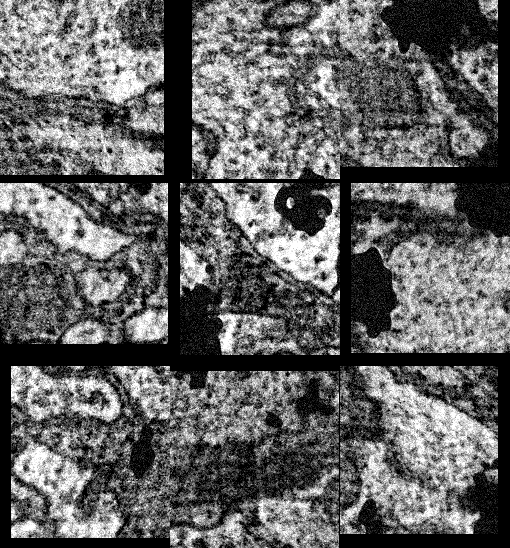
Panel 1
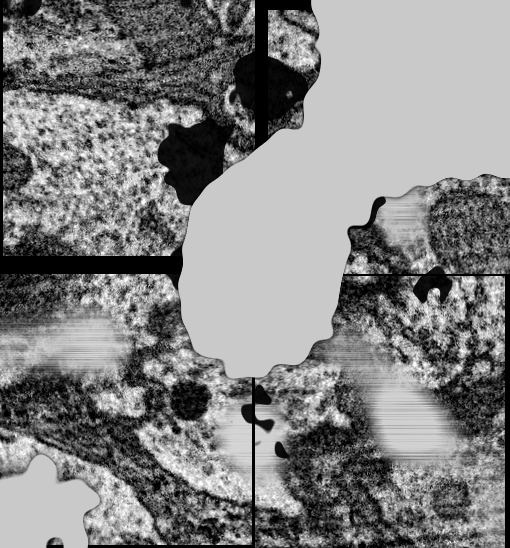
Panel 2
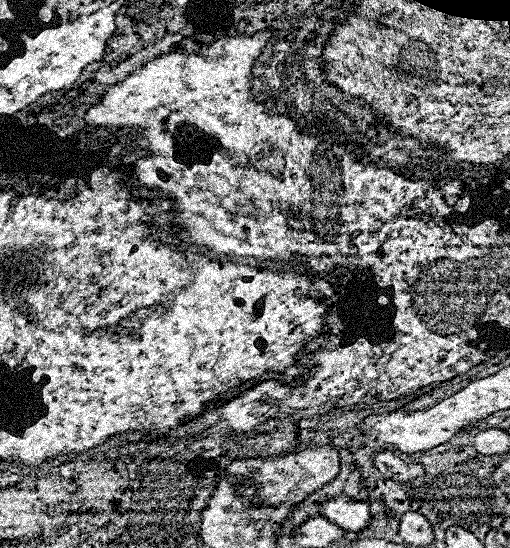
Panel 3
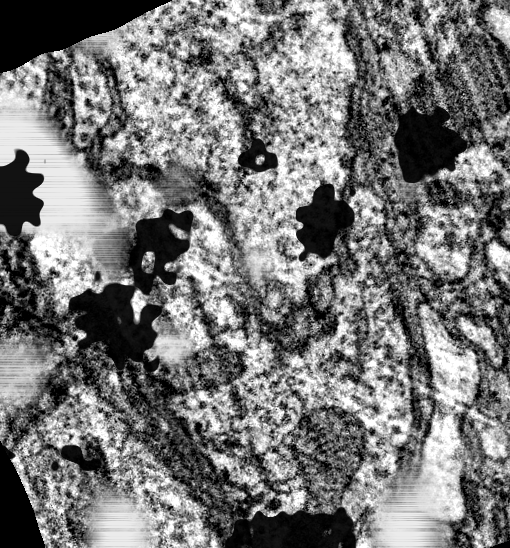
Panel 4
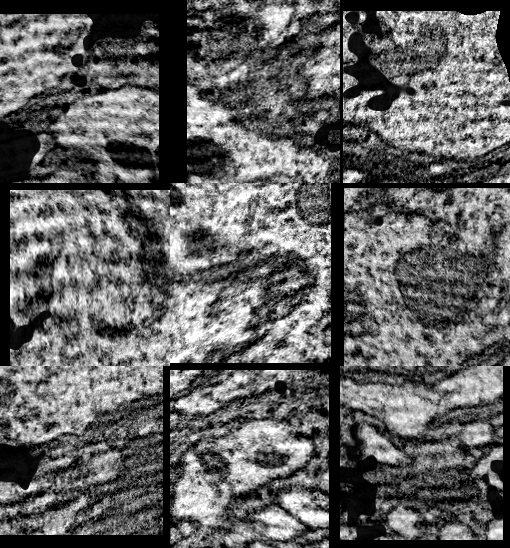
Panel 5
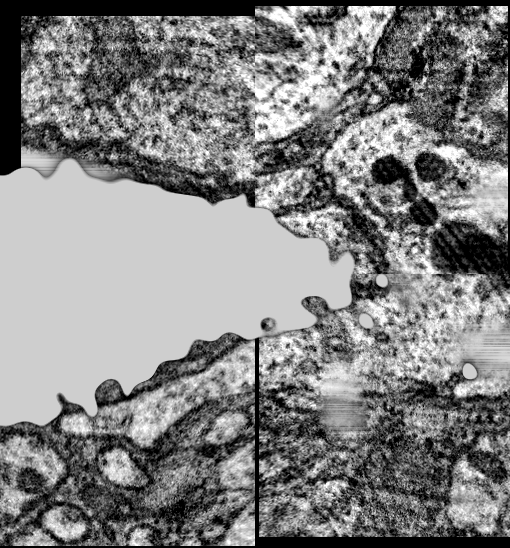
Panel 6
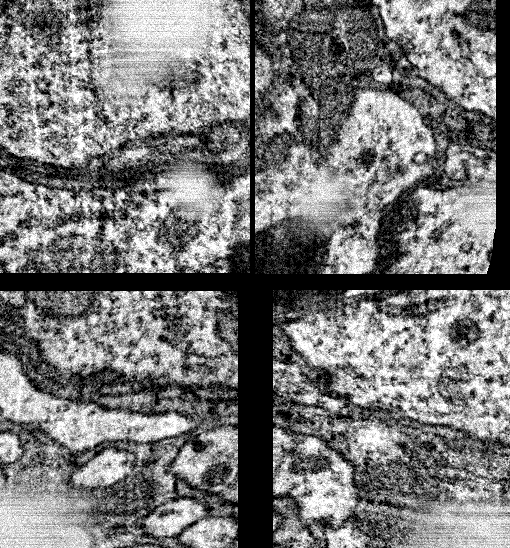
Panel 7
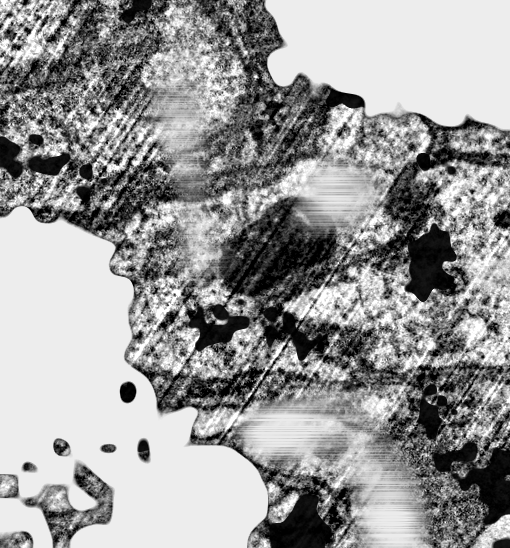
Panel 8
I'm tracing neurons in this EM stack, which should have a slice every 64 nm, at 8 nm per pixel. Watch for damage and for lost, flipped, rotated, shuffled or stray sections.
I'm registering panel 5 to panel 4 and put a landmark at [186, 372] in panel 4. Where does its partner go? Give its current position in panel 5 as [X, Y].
[335, 172]

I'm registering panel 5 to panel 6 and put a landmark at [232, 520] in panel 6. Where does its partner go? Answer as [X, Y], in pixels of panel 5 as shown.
[484, 511]

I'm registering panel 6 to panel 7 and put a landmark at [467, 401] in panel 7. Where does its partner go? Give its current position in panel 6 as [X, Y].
[335, 362]

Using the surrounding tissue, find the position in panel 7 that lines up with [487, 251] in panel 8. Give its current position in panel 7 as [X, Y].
[502, 306]

